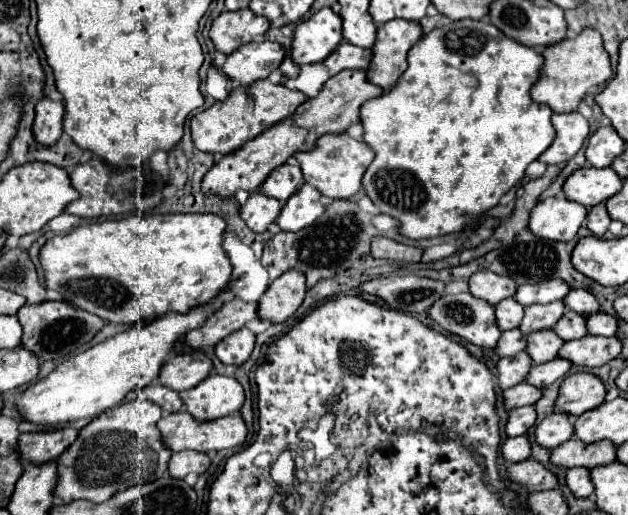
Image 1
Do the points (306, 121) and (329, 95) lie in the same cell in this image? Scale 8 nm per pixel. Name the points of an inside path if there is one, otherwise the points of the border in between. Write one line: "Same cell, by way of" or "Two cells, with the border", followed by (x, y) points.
Same cell, by way of (315, 108)

